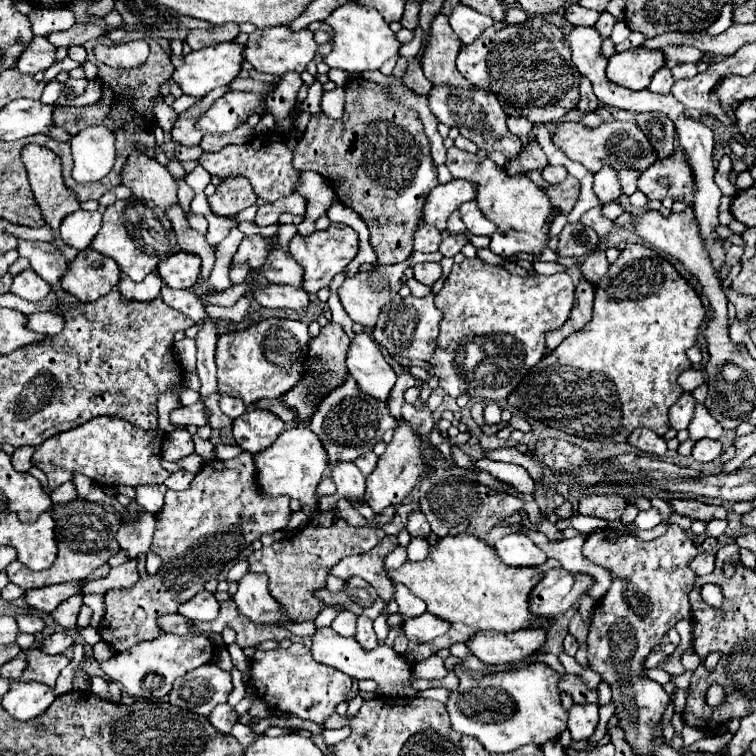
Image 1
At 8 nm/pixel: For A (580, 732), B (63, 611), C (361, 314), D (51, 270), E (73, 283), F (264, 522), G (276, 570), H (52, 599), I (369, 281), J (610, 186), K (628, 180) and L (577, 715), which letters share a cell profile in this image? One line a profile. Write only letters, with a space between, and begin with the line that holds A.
A L
B
C I
D
E
F
G
H
J
K

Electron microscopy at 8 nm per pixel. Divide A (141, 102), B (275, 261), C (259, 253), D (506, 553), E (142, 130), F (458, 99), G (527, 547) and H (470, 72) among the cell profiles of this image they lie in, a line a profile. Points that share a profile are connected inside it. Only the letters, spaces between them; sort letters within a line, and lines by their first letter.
A E
B
C
D G
F
H

